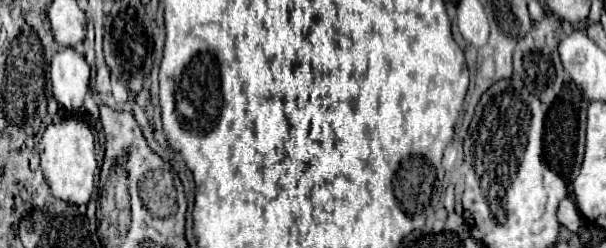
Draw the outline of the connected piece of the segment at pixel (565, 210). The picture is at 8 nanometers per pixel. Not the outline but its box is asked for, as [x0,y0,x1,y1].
[556,198,582,232]

